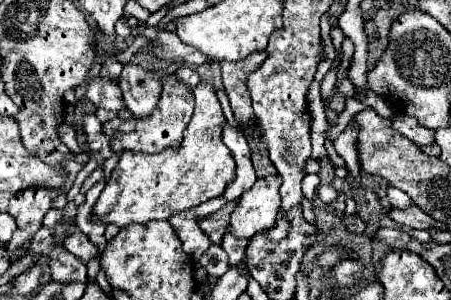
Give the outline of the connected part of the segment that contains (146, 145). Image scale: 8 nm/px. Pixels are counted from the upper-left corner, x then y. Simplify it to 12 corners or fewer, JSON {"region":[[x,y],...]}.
{"region":[[174,77],[150,117],[112,119],[102,131],[116,153],[180,145],[194,109]]}

